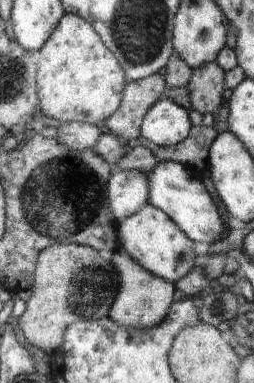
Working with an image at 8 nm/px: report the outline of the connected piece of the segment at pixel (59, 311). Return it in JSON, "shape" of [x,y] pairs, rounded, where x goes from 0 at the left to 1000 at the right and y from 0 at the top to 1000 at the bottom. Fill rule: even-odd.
{"shape":[[[209,637],[173,653],[150,674],[142,695],[142,723],[134,728],[122,760],[126,770],[110,778],[106,807],[94,812],[94,820],[67,836],[75,843],[79,862],[98,877],[98,885],[138,906],[157,906],[185,927],[201,927],[213,919],[224,919],[240,903],[252,898],[256,888],[256,862],[291,843],[319,838],[323,833],[398,833],[409,825],[425,825],[425,809],[409,809],[409,799],[445,799],[445,789],[461,778],[465,762],[472,762],[476,747],[476,718],[469,715],[461,697],[433,681],[406,679],[394,671],[394,655],[382,655],[370,645],[350,645],[339,640],[303,640],[303,637]]]}

